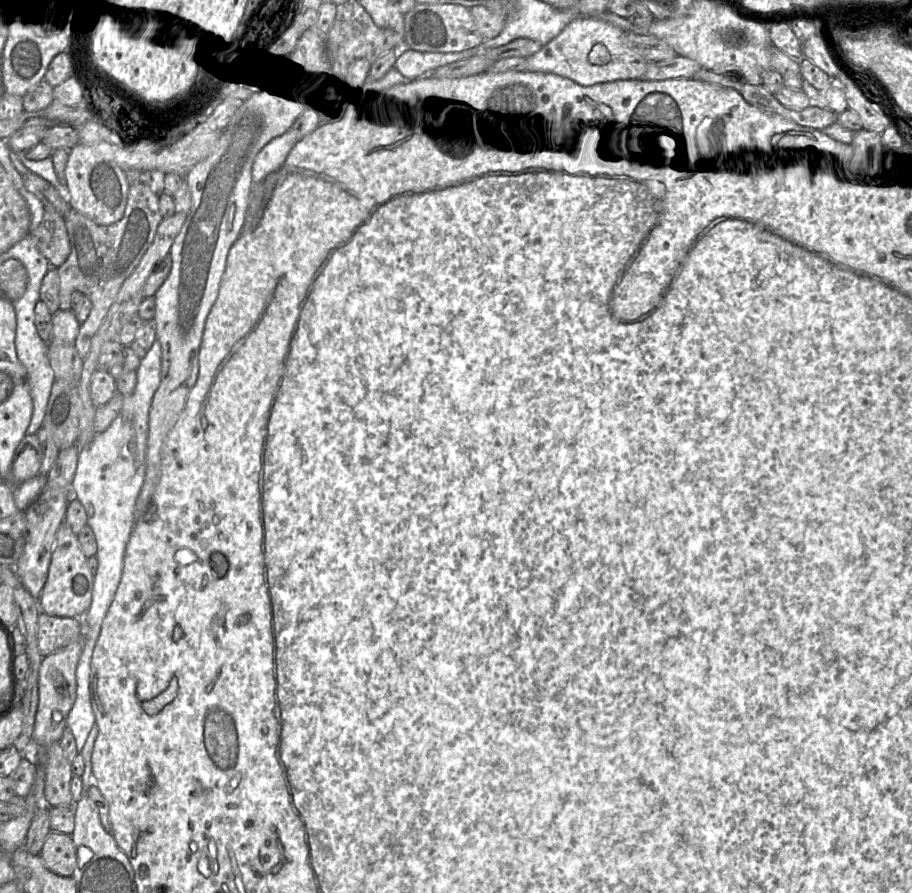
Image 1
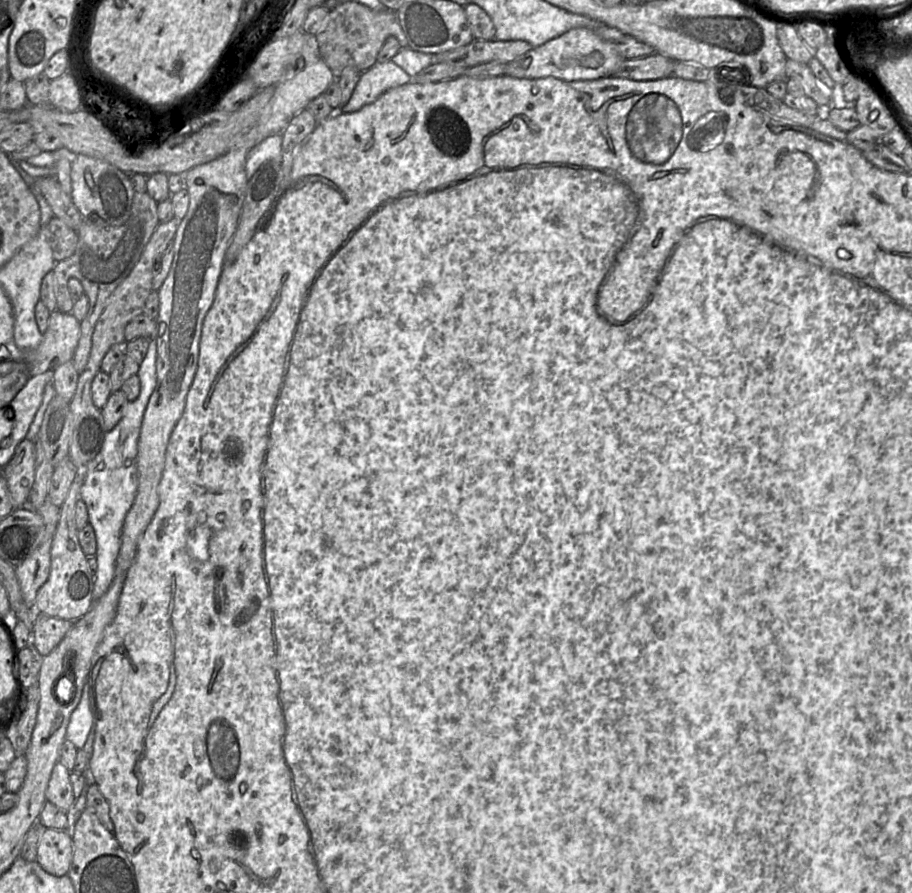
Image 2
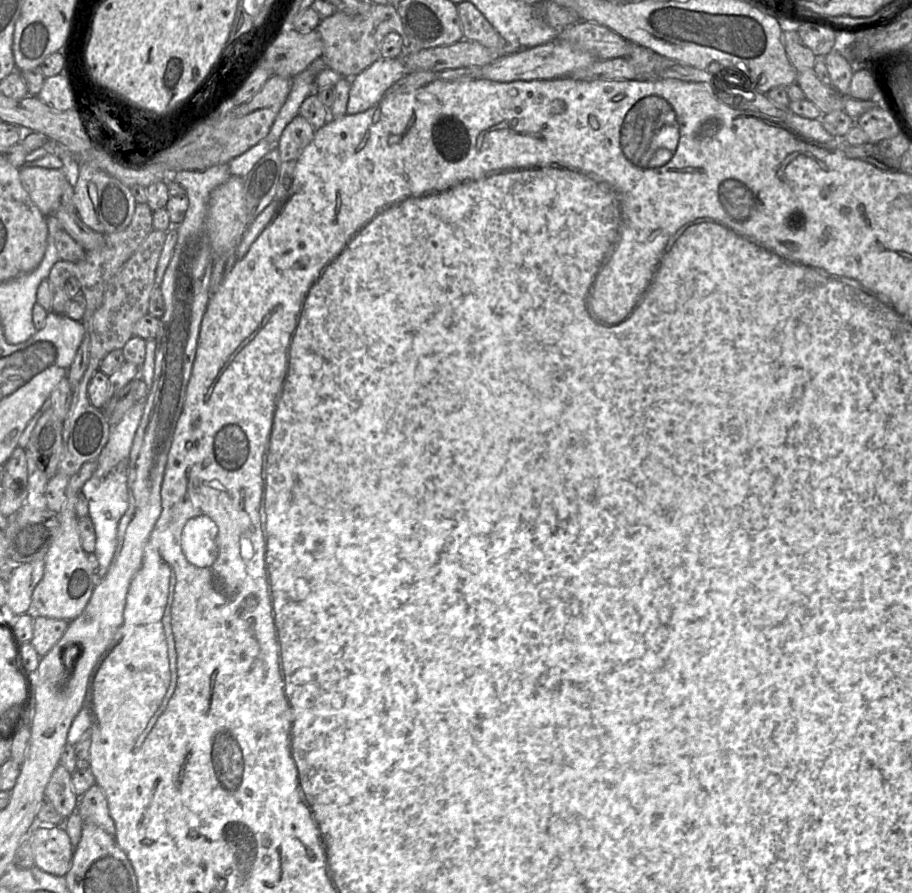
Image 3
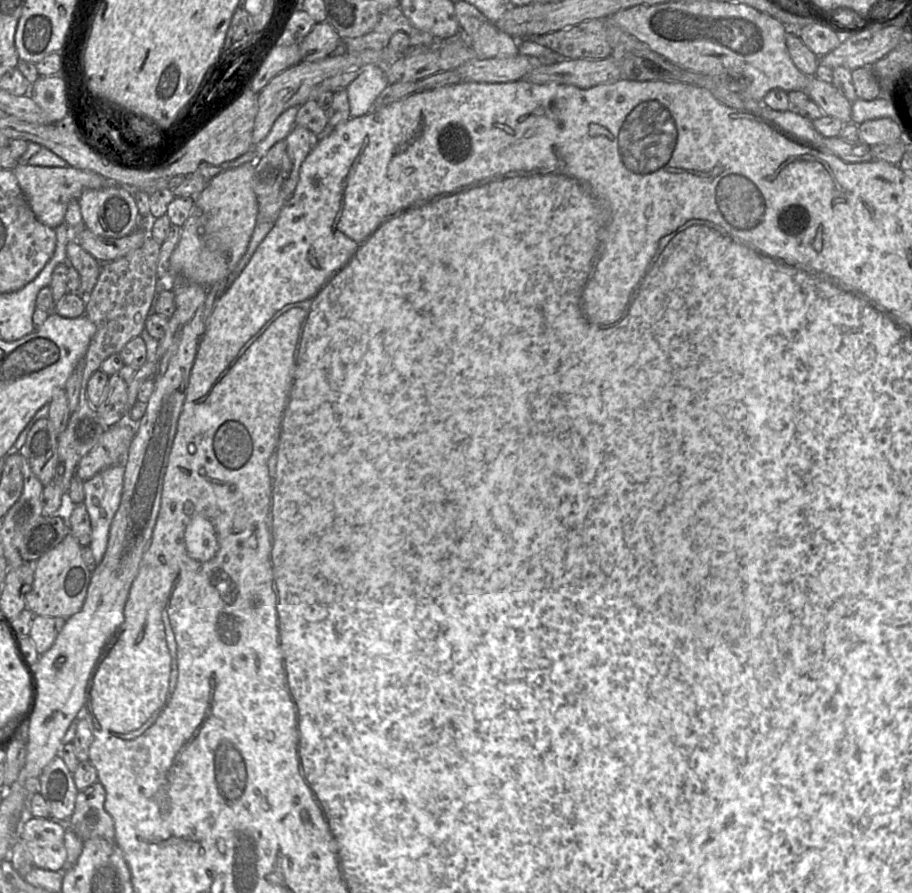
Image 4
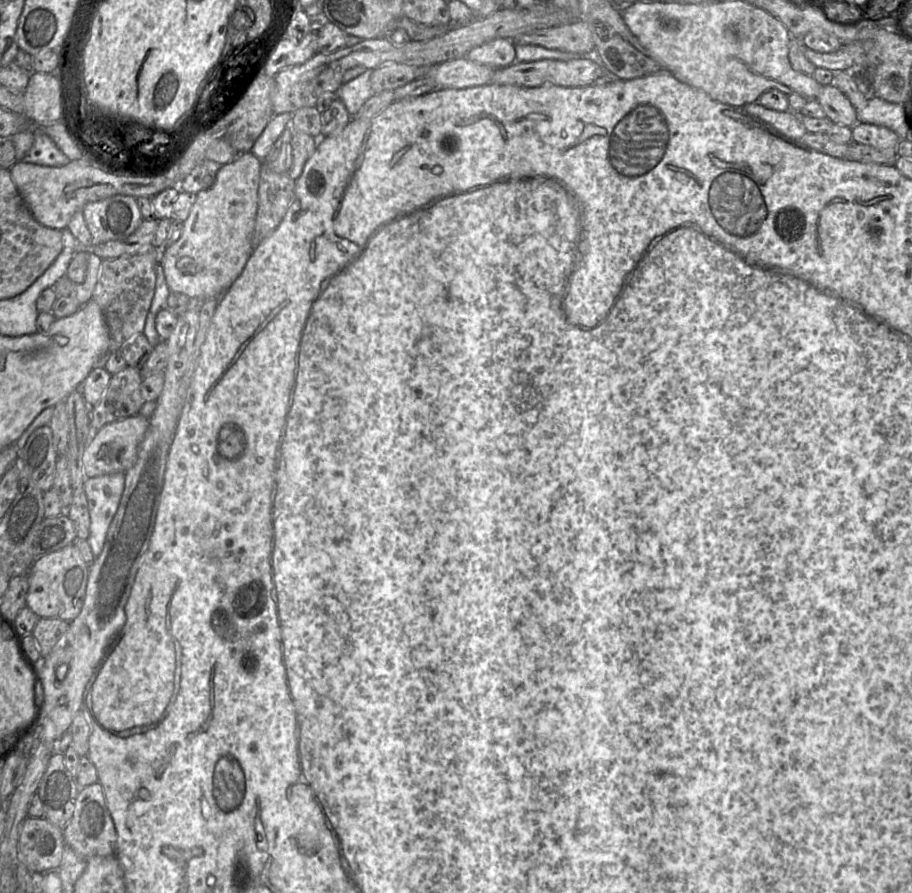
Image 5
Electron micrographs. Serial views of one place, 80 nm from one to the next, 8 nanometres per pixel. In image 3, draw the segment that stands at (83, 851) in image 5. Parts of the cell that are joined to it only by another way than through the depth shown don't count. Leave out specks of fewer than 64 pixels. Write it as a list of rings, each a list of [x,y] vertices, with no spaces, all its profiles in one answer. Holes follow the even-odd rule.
[[[94,783],[81,797],[77,805],[83,823],[94,824],[115,837],[116,828],[110,816],[103,790]]]

